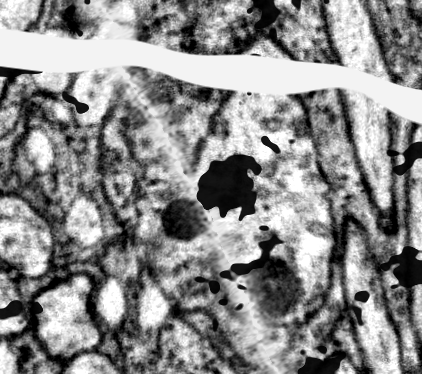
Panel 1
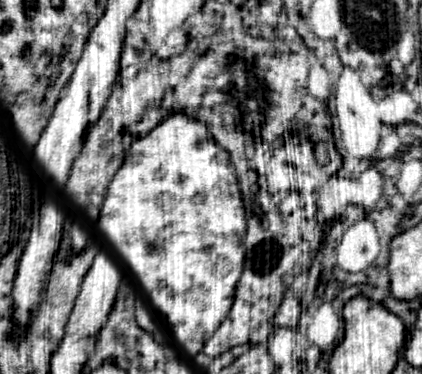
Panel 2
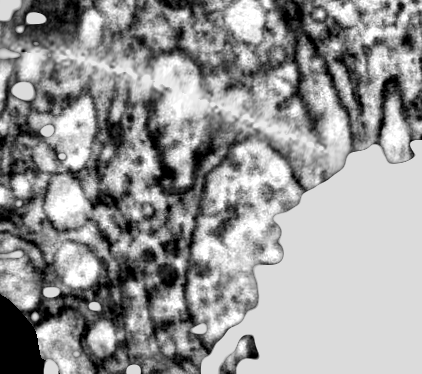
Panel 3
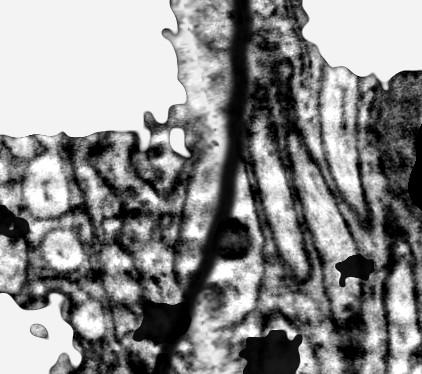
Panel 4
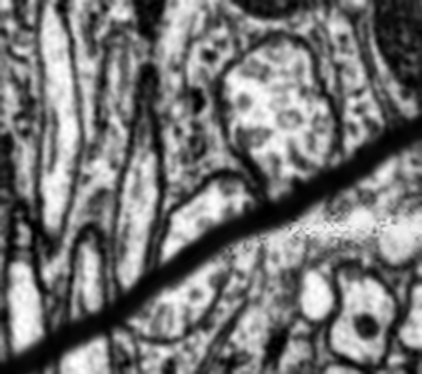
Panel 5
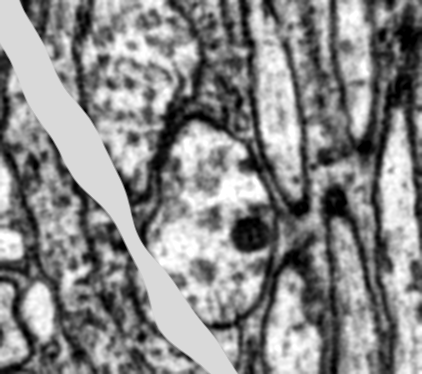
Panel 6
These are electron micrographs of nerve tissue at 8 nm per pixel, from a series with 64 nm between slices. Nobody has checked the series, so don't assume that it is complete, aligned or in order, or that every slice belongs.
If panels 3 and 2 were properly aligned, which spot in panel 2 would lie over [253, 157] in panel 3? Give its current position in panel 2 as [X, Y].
[176, 141]

